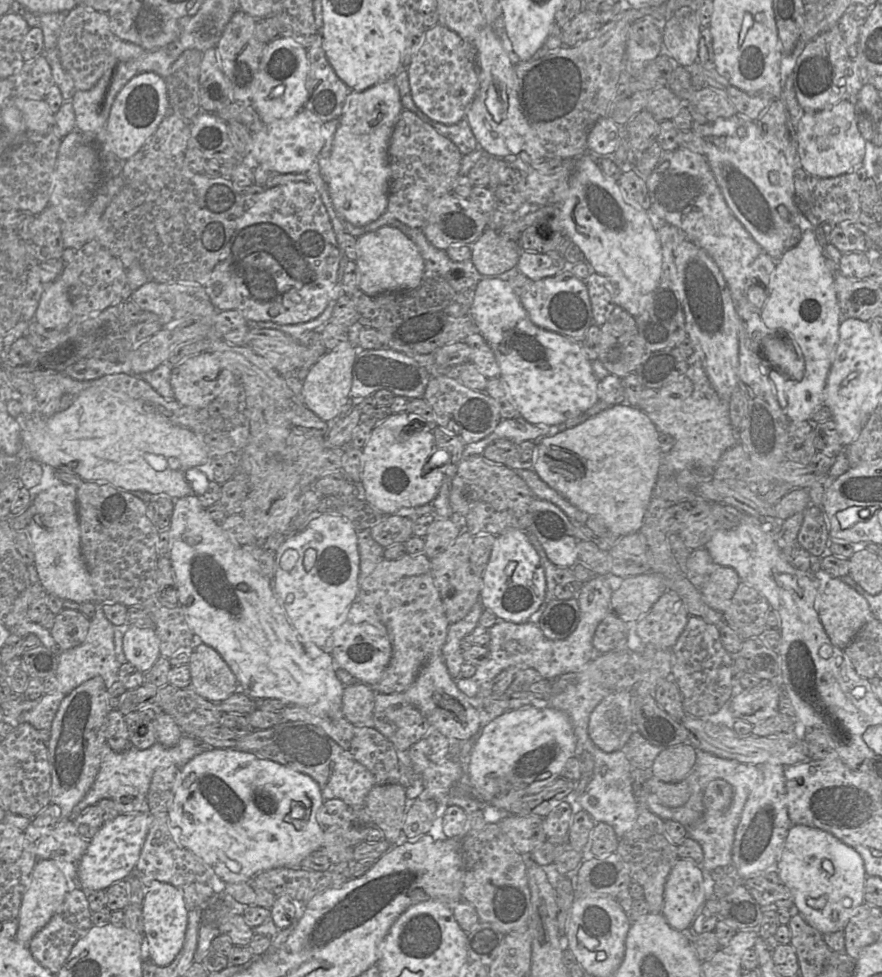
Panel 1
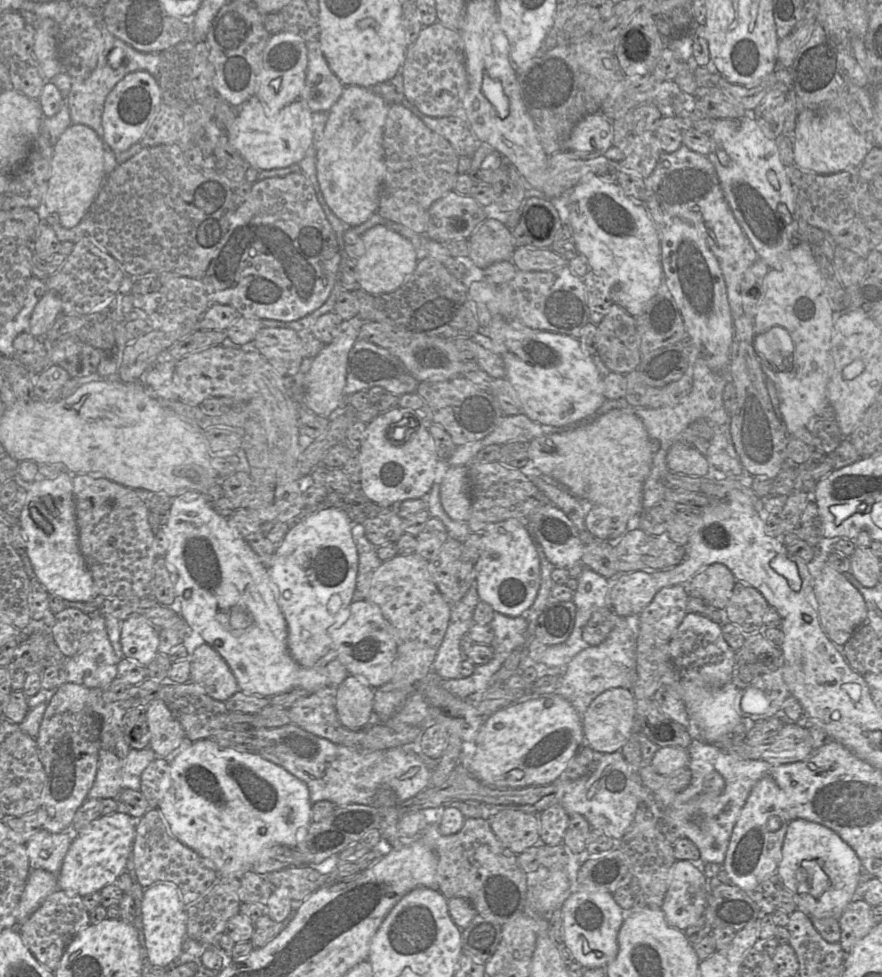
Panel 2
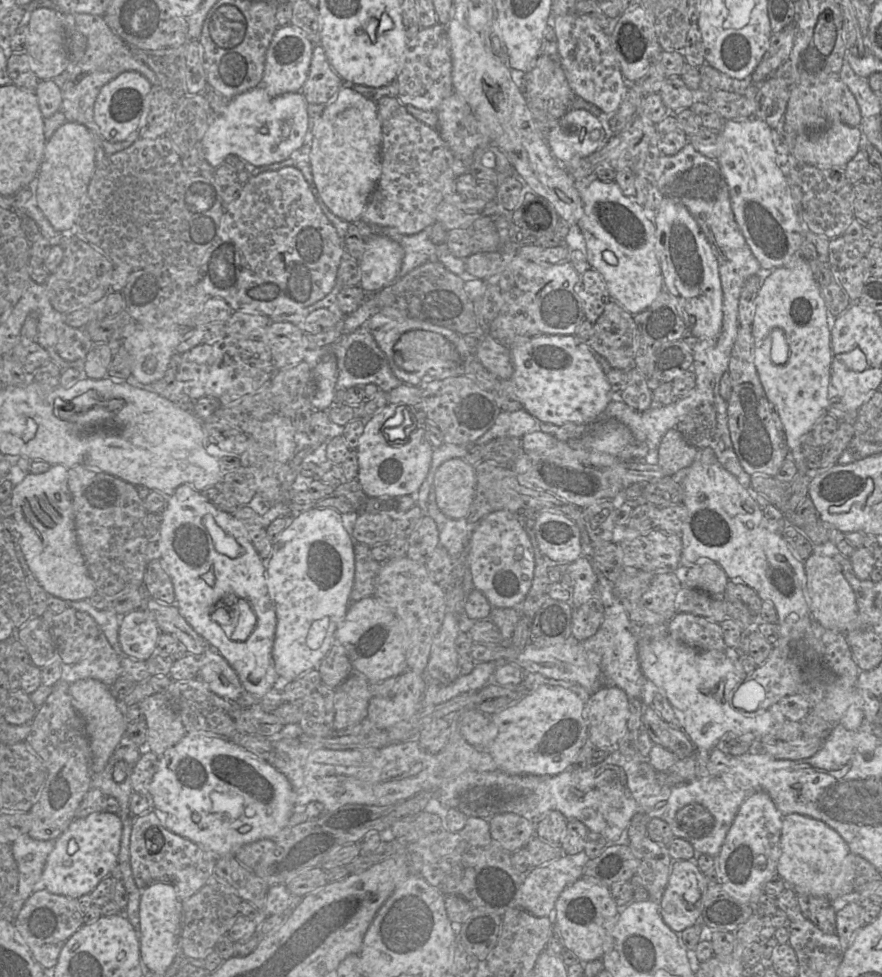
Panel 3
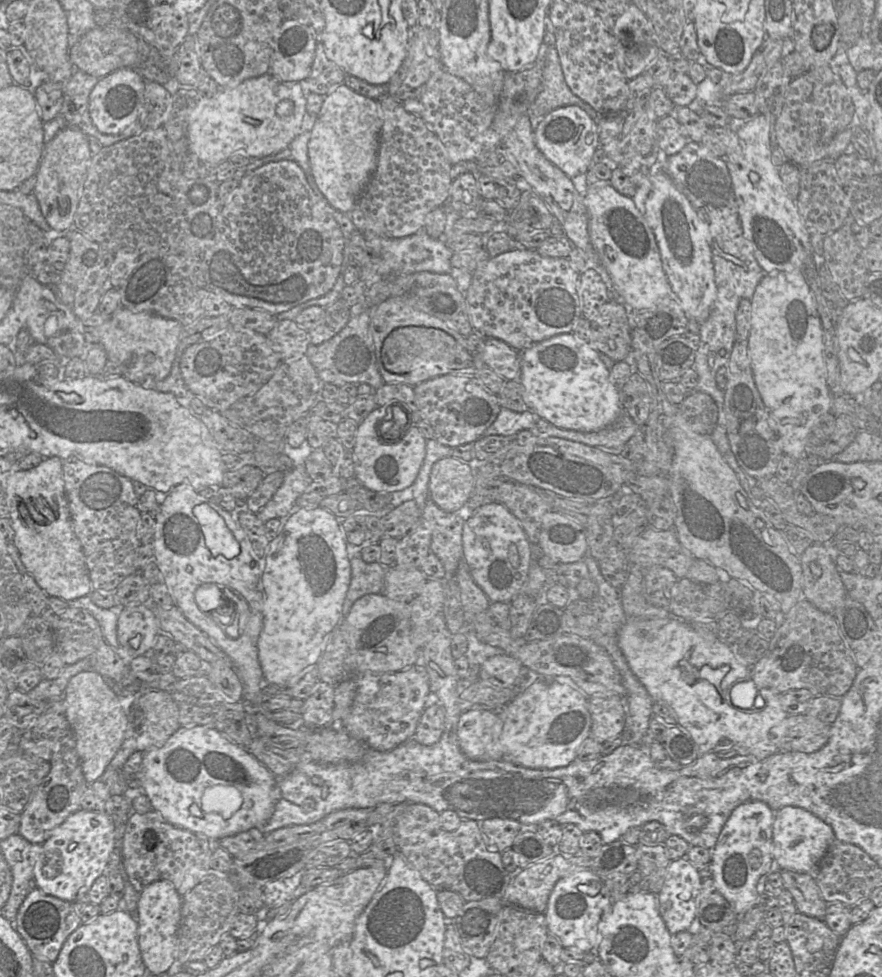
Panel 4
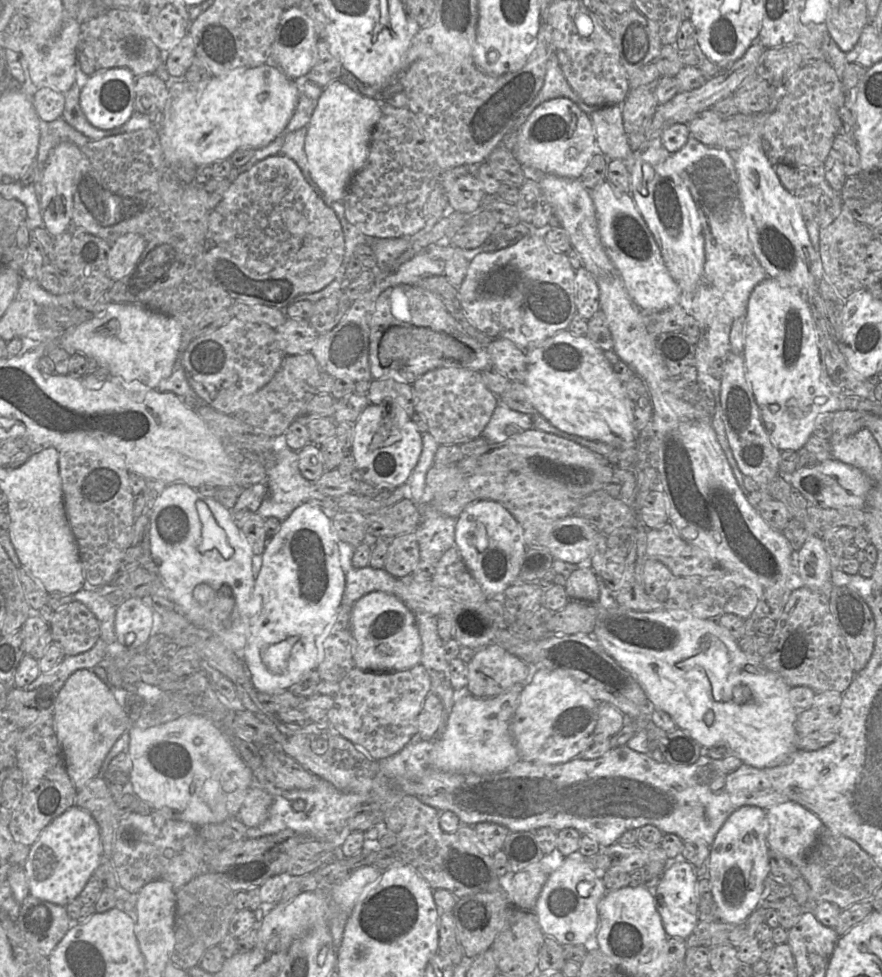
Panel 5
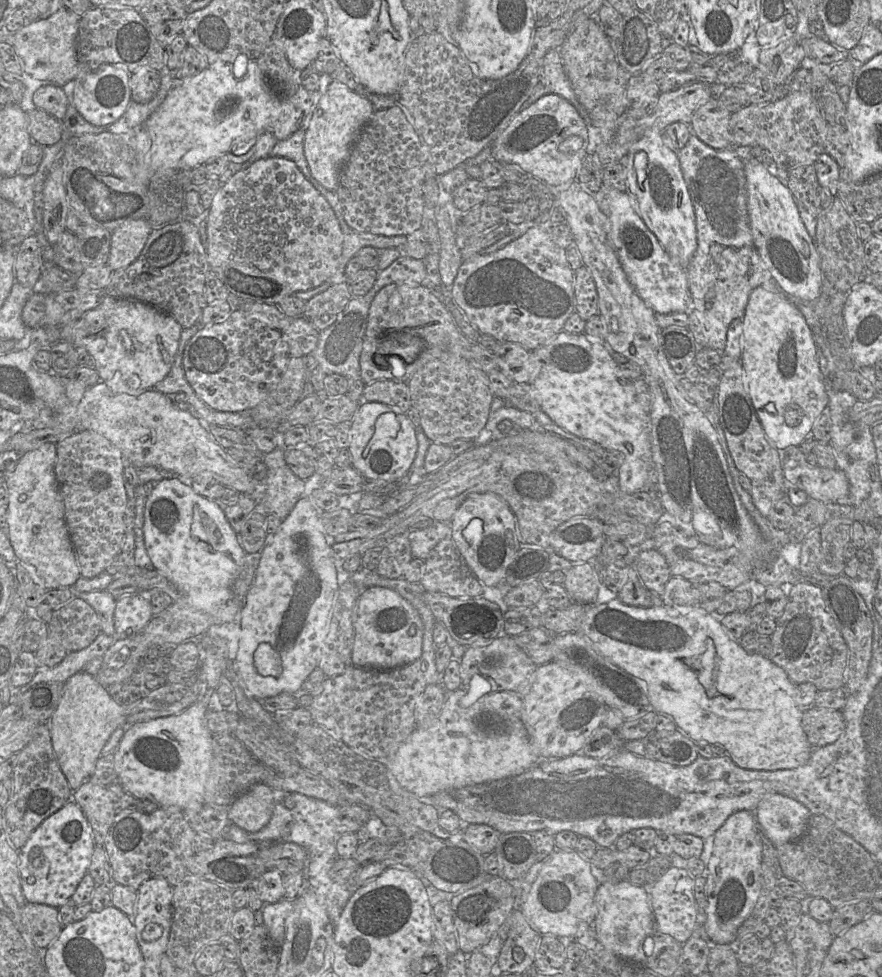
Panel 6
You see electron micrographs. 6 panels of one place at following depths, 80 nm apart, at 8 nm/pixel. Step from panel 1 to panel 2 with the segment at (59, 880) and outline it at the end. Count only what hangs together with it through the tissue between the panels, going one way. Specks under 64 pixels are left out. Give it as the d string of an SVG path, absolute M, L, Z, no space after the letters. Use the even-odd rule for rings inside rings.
M44 869L31 870L17 909L17 924L22 925L47 896L58 890L57 874Z

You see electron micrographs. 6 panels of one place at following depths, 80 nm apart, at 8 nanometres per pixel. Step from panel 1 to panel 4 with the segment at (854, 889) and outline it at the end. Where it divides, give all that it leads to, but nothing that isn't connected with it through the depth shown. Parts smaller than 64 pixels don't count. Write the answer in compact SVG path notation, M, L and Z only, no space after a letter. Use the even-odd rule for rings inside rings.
M786 806L774 814L773 859L778 871L791 870L814 875L820 861L834 841L836 838L831 826L803 808Z

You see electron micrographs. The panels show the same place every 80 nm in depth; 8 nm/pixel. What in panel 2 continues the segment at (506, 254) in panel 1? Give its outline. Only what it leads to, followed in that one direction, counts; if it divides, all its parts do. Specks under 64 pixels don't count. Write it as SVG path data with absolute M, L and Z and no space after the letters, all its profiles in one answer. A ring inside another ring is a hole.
M486 218L469 237L469 257L471 261L481 269L490 265L510 261L516 248L511 230L494 218Z

